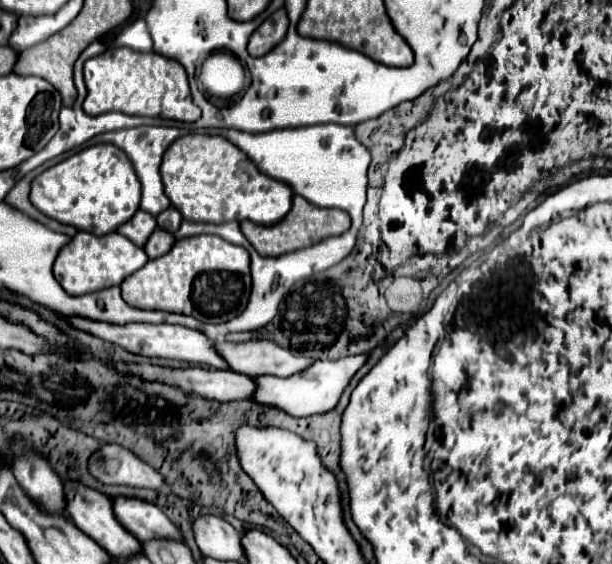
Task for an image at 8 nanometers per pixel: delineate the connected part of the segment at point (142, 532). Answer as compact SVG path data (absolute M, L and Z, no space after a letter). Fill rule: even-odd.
M116 495L112 497L114 515L118 523L130 531L136 539L150 539L150 537L166 537L166 539L182 539L178 527L154 505L144 499Z

